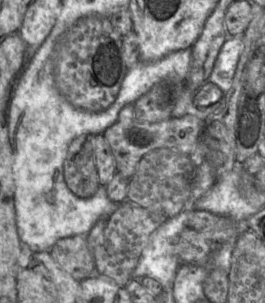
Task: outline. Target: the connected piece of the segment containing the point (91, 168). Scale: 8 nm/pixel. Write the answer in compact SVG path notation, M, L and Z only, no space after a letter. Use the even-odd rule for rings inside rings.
M94 134L82 135L69 144L63 163L63 176L68 189L78 198L92 197L100 187L95 163Z

